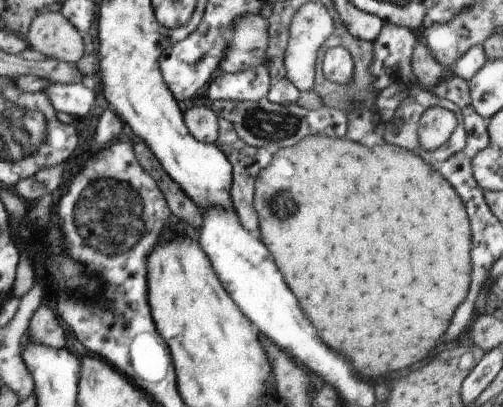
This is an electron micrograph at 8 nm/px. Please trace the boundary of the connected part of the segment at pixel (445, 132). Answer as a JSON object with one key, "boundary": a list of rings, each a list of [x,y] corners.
{"boundary":[[[441,107],[426,109],[418,120],[416,135],[418,147],[422,151],[434,151],[443,146],[450,134],[456,129],[456,118],[453,113]]]}

